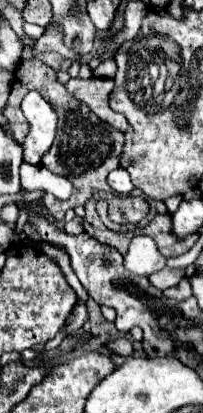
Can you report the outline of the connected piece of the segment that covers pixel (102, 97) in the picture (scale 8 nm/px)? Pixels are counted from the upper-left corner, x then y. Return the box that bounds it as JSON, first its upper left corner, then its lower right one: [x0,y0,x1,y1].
[66,77,128,131]

